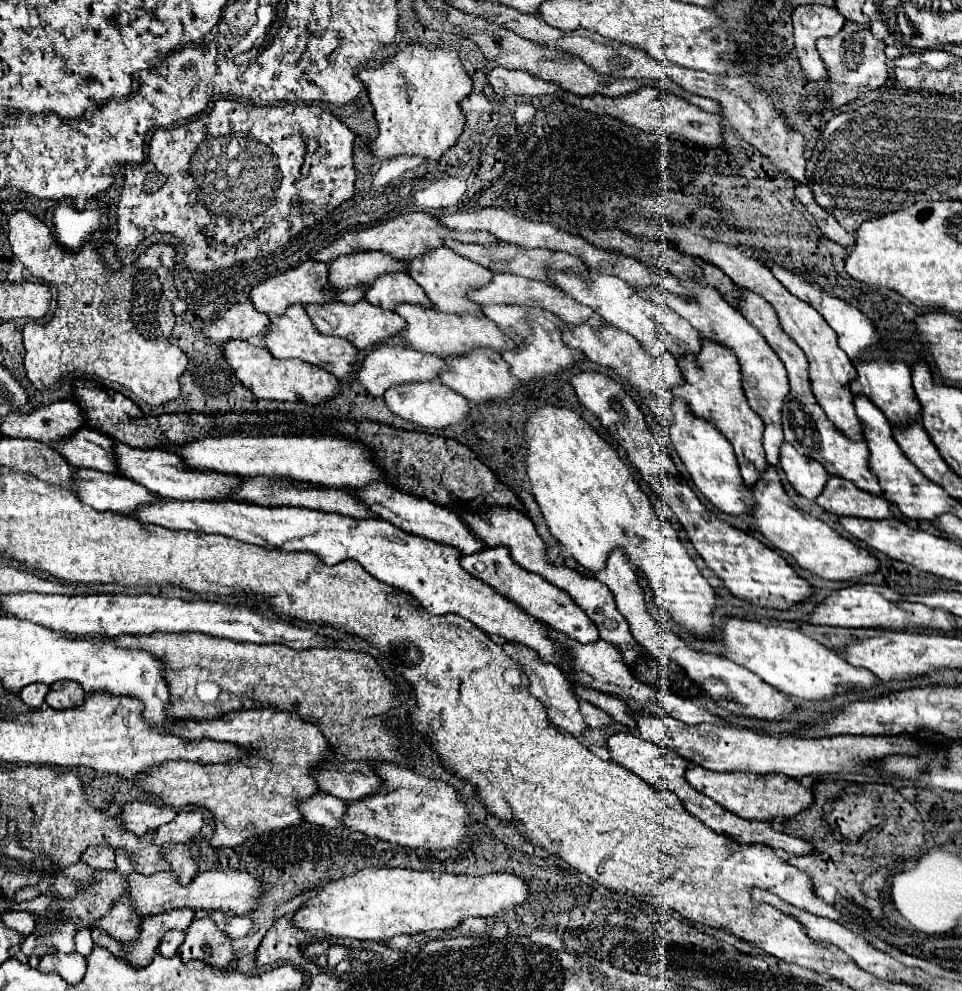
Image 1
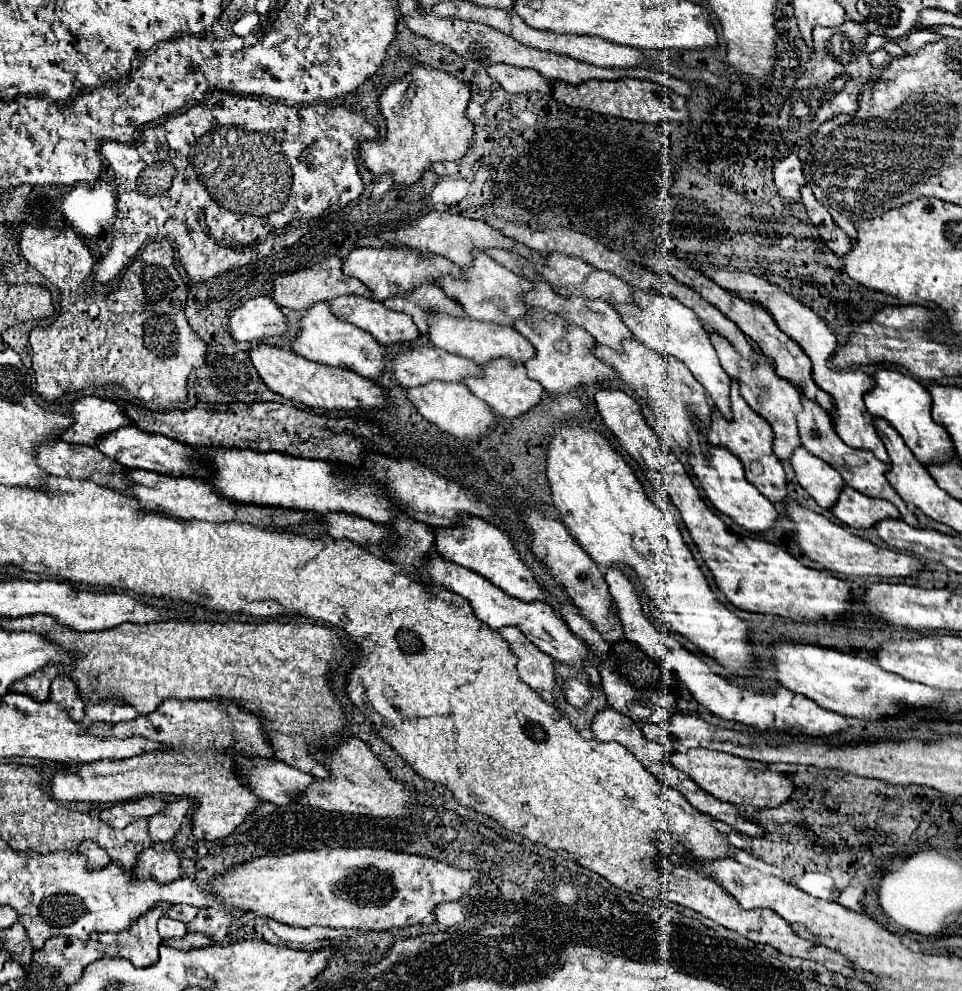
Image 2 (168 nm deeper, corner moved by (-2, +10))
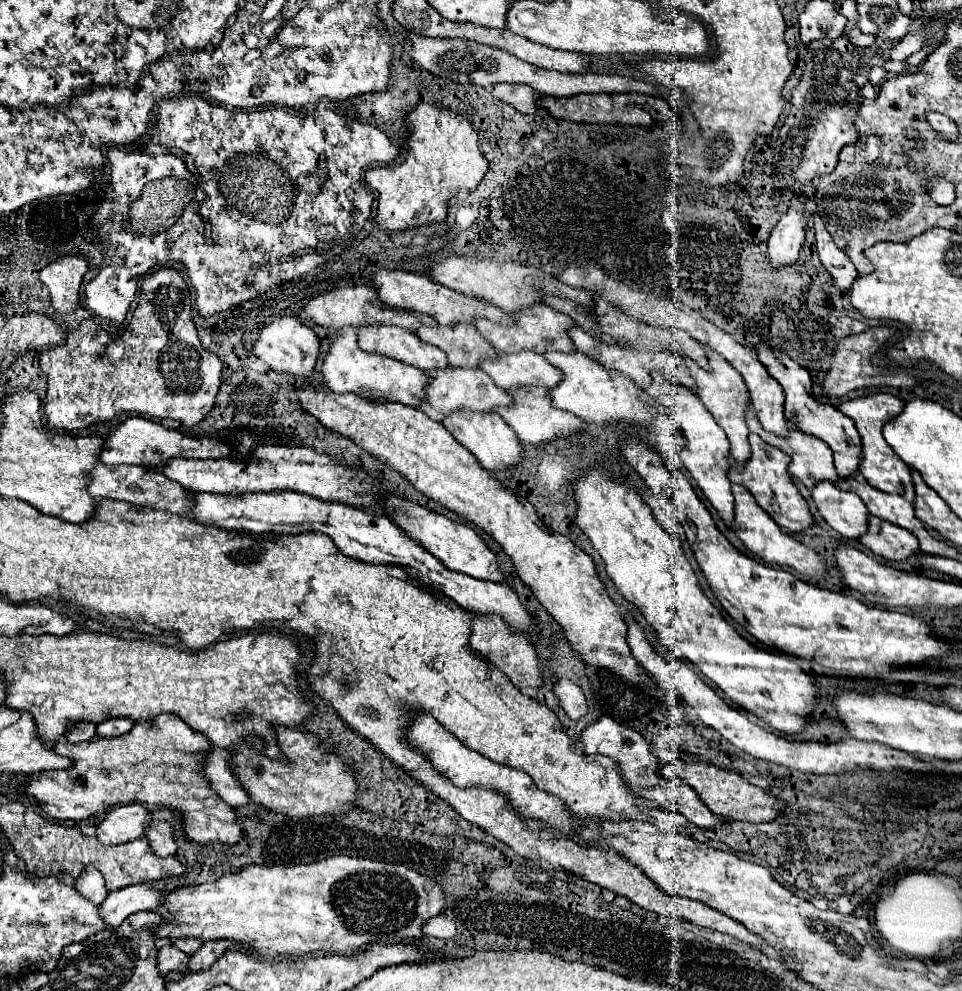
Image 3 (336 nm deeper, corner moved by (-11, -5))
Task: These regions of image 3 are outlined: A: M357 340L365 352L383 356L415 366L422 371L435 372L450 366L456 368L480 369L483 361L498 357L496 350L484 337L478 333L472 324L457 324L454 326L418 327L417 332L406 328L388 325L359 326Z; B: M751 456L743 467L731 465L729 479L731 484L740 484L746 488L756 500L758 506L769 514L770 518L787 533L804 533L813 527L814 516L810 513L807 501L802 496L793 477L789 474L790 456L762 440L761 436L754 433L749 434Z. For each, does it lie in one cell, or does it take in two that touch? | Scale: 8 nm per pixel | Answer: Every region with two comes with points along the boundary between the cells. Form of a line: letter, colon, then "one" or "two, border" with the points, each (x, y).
A: two, border (414, 333), (425, 343), (439, 347), (446, 355), (450, 365)
B: one

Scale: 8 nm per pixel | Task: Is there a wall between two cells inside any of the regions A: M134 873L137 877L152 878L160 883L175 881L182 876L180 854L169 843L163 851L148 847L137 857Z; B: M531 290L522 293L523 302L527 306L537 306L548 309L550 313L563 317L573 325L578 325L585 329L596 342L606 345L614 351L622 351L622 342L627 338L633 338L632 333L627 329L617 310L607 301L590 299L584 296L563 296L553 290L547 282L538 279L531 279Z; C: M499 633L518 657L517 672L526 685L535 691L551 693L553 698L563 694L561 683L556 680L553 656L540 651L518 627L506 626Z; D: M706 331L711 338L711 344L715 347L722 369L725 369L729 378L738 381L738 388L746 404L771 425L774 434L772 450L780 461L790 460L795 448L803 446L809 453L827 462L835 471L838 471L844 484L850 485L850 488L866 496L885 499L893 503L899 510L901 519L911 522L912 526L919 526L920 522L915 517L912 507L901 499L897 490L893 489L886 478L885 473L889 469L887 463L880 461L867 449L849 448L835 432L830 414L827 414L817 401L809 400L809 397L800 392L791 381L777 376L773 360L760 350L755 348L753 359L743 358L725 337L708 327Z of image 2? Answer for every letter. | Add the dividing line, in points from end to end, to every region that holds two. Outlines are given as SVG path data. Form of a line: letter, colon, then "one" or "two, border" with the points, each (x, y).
A: one
B: one
C: one
D: two, border (800, 392), (801, 409), (795, 418), (801, 445)

